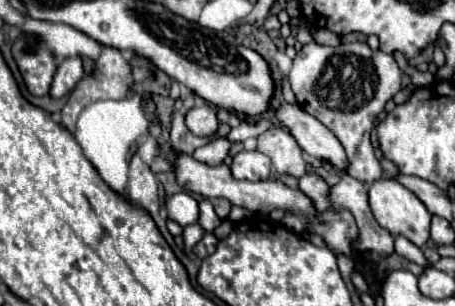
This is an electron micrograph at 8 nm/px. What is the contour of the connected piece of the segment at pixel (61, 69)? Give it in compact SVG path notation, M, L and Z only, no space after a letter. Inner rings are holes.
M65 58L57 66L57 72L55 72L53 82L51 82L49 96L51 98L63 98L77 84L77 80L81 76L83 76L83 62L81 62L81 58Z

